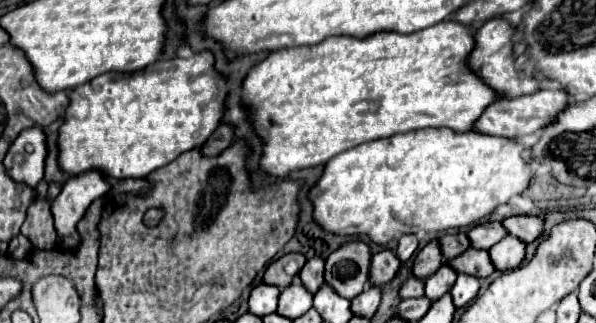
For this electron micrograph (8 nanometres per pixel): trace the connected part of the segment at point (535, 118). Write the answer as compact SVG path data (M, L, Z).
M562 88L556 90L540 90L536 94L528 94L528 96L520 96L520 98L502 98L496 100L494 104L490 104L486 108L486 112L482 112L482 116L474 122L472 130L480 132L480 134L490 134L490 136L502 136L530 149L542 135L542 130L546 124L550 124L556 114L560 110L566 108L566 104L570 102L570 96L566 96L566 92L562 92Z

